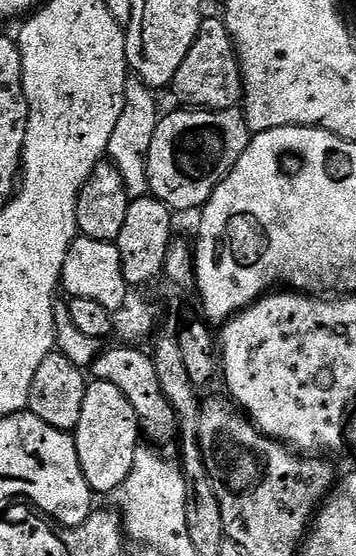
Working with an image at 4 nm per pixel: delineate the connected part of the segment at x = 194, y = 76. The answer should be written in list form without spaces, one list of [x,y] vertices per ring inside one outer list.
[[[201,19],[194,46],[190,46],[190,54],[182,58],[182,66],[178,66],[178,74],[174,74],[170,92],[184,103],[181,105],[192,110],[226,110],[241,103],[244,79],[240,73],[240,55],[236,53],[236,43],[223,19]]]

